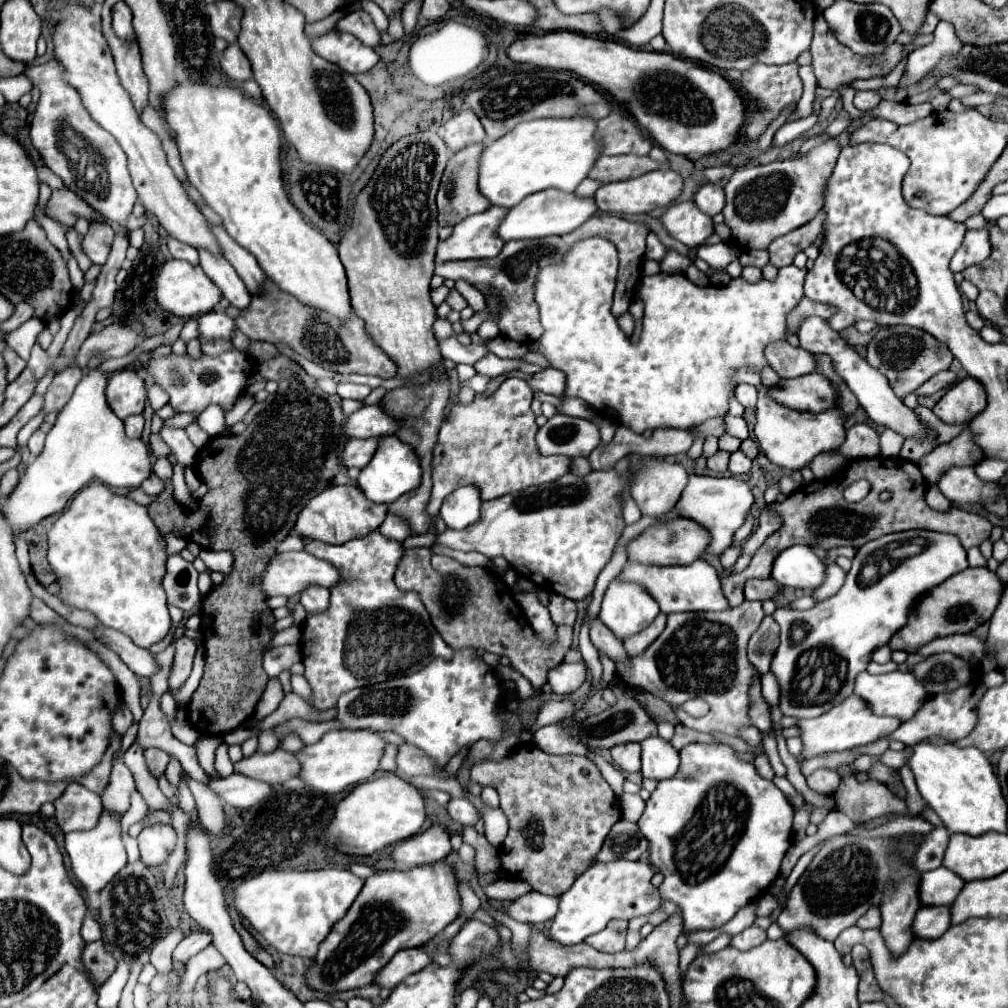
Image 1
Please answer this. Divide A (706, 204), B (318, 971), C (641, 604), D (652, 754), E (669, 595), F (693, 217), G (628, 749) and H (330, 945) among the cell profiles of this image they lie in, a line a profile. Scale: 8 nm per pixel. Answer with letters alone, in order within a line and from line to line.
A
B H
C
D
E
F
G

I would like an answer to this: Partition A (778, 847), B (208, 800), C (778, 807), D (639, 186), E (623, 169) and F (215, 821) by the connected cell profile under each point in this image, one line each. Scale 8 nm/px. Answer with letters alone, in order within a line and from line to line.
A C
B F
D
E

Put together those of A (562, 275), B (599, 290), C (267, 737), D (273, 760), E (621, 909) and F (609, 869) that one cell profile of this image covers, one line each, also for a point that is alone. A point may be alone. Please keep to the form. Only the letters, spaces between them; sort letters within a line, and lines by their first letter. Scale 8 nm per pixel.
A B
C
D
E F

